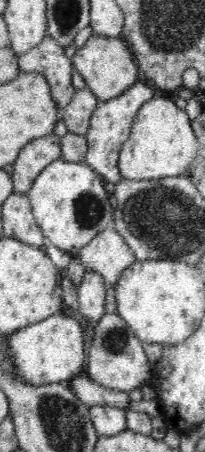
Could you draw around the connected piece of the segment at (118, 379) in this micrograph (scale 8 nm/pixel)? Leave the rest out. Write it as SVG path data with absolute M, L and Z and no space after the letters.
M105 313L104 317L98 320L88 351L88 378L104 388L126 393L151 382L154 365L148 362L142 344L124 319Z

